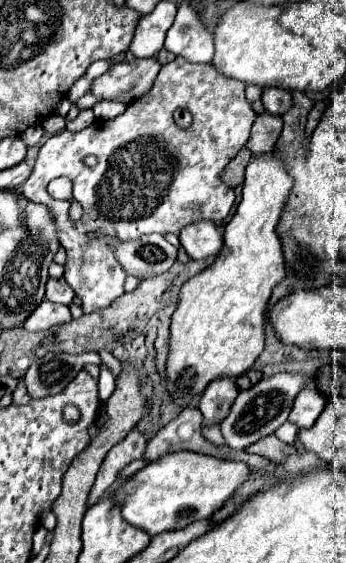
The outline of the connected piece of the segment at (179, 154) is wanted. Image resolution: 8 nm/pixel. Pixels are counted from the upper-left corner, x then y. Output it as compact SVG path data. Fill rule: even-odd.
M177 57L175 61L161 67L153 89L133 101L127 111L115 119L97 119L93 125L89 125L83 131L71 133L61 131L47 139L47 143L41 147L35 169L31 177L23 183L21 193L29 201L41 203L47 209L51 209L53 221L57 225L57 239L67 251L65 261L65 279L73 287L75 295L83 301L83 311L93 313L97 309L109 307L117 297L125 293L123 283L127 273L119 265L119 261L113 255L113 247L105 243L103 237L97 237L97 245L87 245L87 233L99 231L109 237L119 239L137 239L141 235L149 233L177 233L199 219L207 221L223 221L235 201L233 189L229 189L219 173L225 169L225 165L241 151L241 147L249 139L251 125L255 123L257 113L251 109L251 105L245 99L245 83L239 79L225 77L217 73L217 69L211 63L189 63L183 57ZM177 109L185 109L191 113L193 121L187 129L181 129L173 113ZM87 155L97 157L95 167L87 167L83 159ZM57 177L69 177L73 183L73 199L71 201L57 201L47 193L49 181ZM77 201L83 207L83 215L79 221L73 221L69 217L71 203Z

